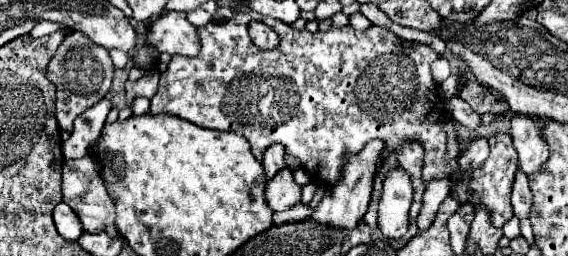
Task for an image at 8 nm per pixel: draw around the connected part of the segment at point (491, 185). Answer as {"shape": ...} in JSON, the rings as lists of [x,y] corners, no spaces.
{"shape":[[[509,134],[491,136],[491,138],[489,138],[489,146],[491,146],[491,154],[489,154],[489,158],[485,160],[483,168],[481,168],[481,170],[475,170],[473,180],[471,180],[469,186],[471,186],[471,190],[475,192],[477,200],[491,212],[493,224],[499,226],[499,228],[503,228],[503,224],[513,216],[509,196],[511,196],[511,186],[513,186],[513,180],[515,180],[515,172],[519,170],[519,164],[517,164],[515,148],[511,146],[511,136],[509,136]]]}

